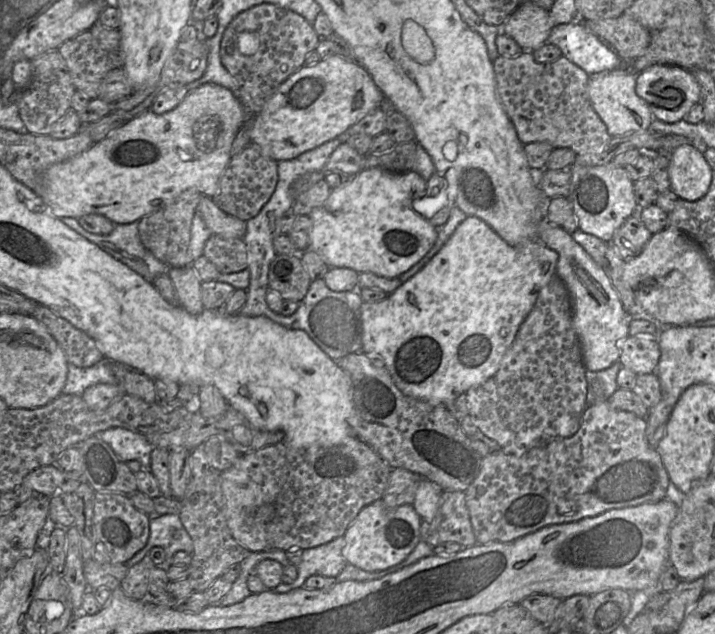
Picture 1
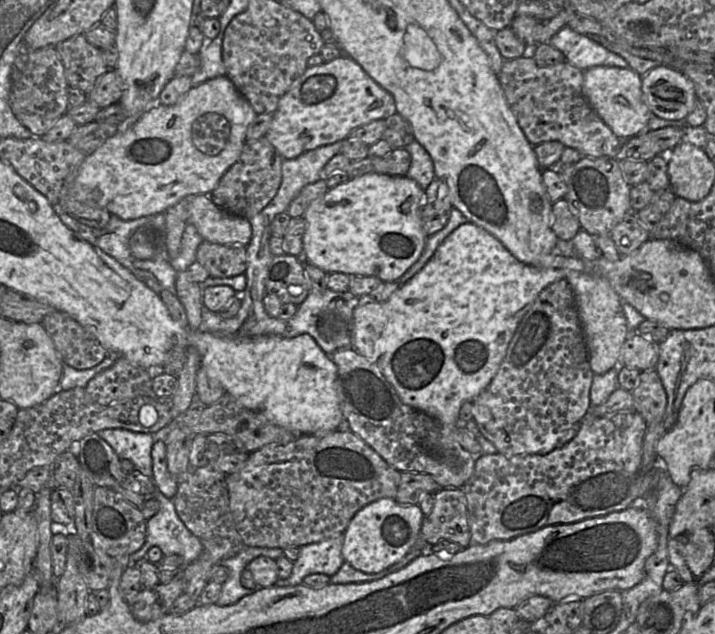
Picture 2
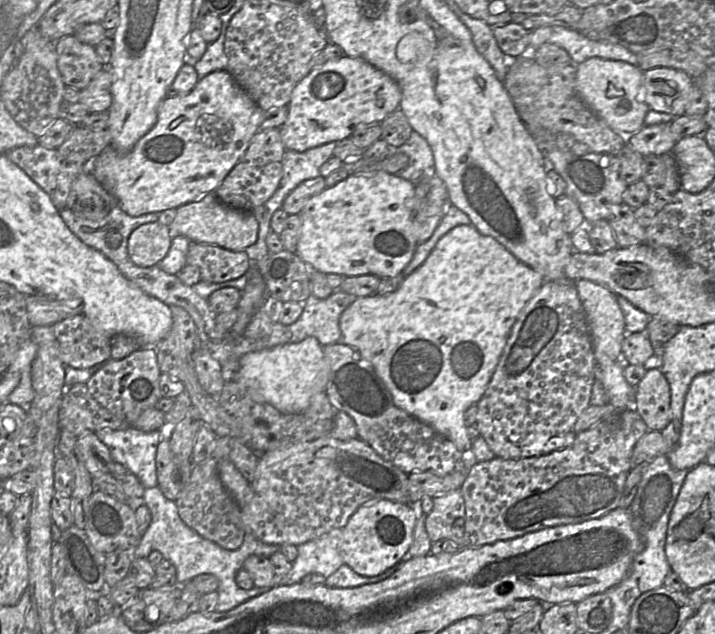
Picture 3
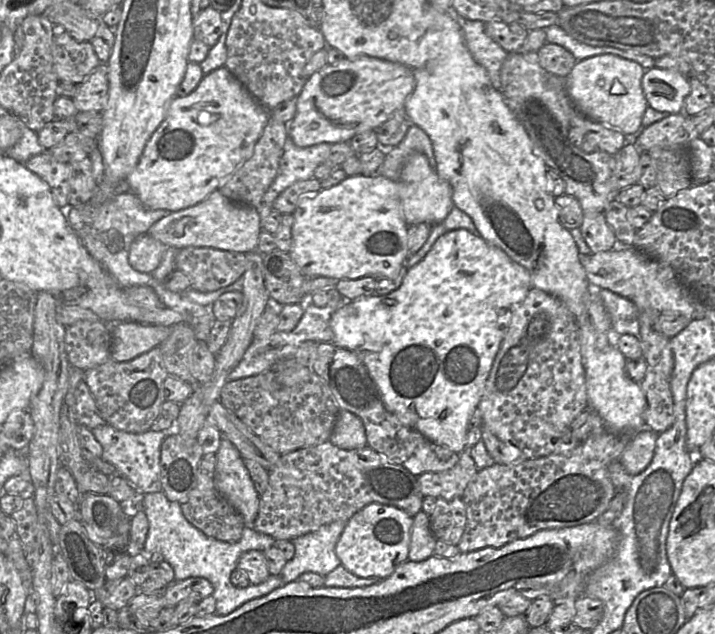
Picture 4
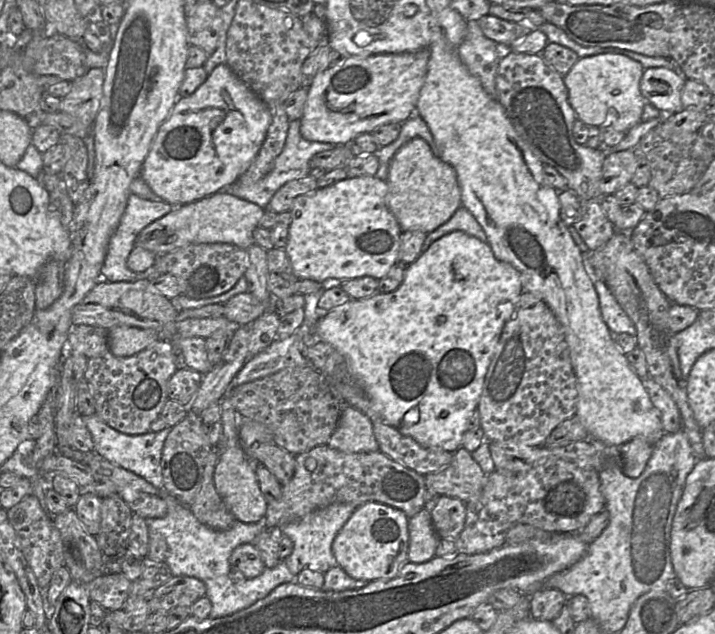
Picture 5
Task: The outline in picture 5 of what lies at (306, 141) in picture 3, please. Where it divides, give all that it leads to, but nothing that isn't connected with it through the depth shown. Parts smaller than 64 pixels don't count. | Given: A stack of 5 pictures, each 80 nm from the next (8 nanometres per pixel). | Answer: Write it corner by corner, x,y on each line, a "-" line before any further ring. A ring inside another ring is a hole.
430,52
376,54
349,57
318,74
310,85
300,126
301,136
310,142
346,145
356,136
379,126
404,123
416,113
416,106
428,71

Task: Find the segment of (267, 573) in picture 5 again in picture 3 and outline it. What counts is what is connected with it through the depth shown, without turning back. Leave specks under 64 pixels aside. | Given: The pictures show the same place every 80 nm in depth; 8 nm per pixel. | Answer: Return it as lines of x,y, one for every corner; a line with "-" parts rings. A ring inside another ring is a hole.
157,486
145,489
142,503
150,510
152,519
139,545
131,551
132,558
147,558
154,550
161,552
164,559
169,560
175,566
176,581
179,585
189,582
200,574
213,574
219,583
217,588
219,598
216,605
218,612
229,611
270,589
270,587
255,586
251,589
242,589
237,585
235,575
243,568
243,563
247,557
260,555
268,558
280,551
279,545
263,543
251,534
245,533
243,543
238,549
224,549
188,527
181,519
175,501
167,499

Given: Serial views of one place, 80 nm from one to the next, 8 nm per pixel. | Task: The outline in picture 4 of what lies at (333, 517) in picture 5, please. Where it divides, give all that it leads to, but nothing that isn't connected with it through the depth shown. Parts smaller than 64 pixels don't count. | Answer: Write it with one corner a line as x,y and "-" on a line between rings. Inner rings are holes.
334,521
290,540
294,544
295,554
279,574
284,584
296,581
305,572
325,577
341,565
335,546
345,524
343,521

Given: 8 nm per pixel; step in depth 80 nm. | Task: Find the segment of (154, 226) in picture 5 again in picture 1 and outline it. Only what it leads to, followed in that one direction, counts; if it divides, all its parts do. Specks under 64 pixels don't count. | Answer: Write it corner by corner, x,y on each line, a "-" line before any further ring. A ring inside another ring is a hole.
202,195
196,208
206,226
213,235
225,238
242,238
247,229
247,222
228,215
221,210
212,198

